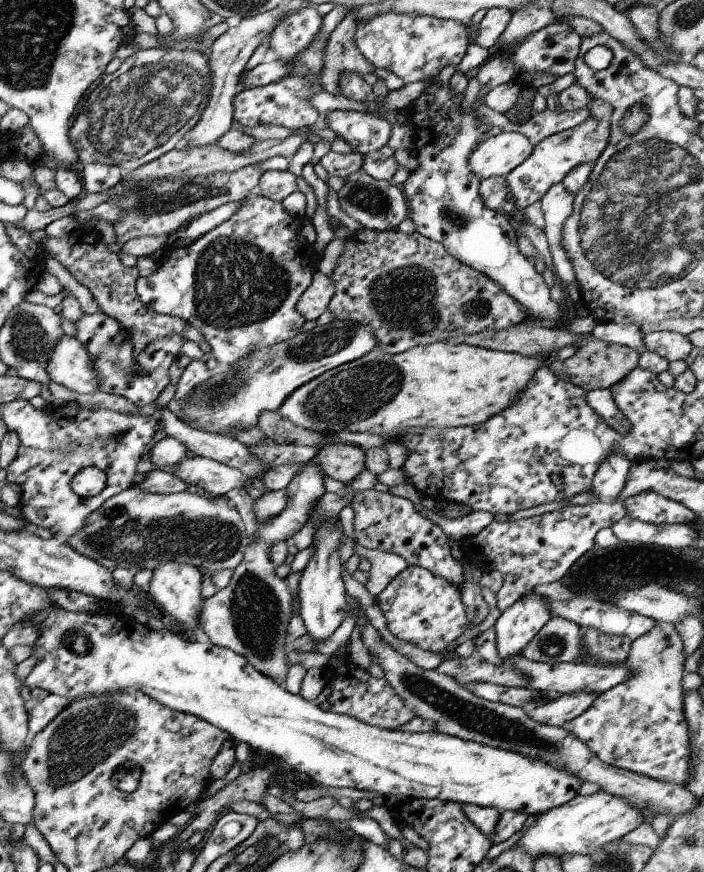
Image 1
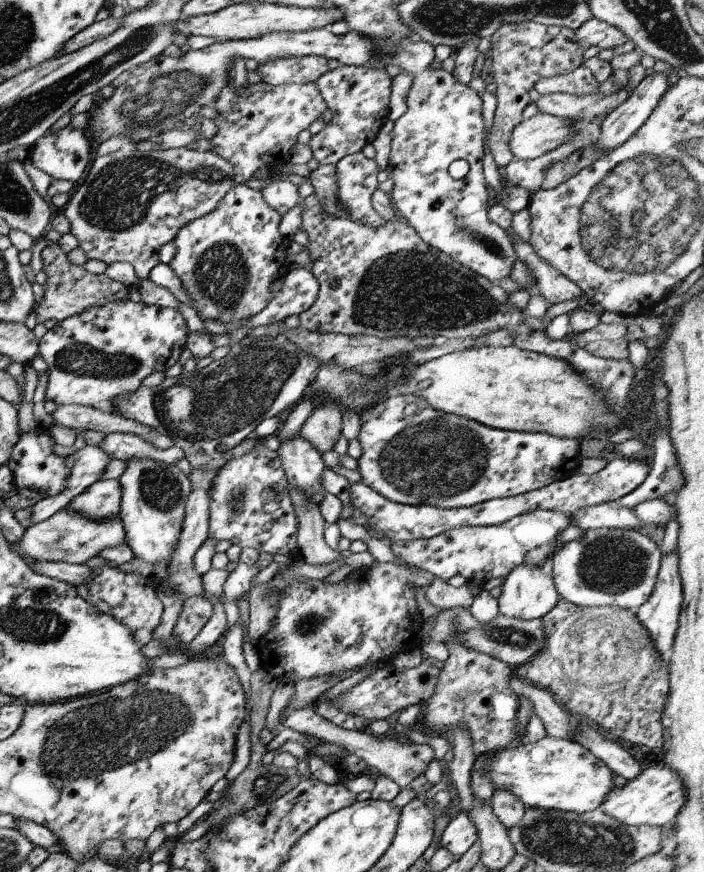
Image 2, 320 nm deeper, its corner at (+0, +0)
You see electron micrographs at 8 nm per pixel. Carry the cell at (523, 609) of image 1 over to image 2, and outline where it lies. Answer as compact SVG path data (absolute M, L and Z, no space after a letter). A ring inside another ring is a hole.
M519 564L502 580L498 613L523 620L540 619L558 598L552 578L541 567Z

